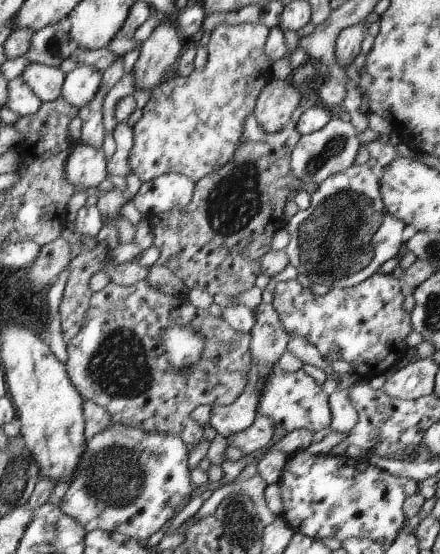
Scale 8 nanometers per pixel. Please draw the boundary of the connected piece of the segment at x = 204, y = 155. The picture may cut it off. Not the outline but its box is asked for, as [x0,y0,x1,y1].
[127,23,272,182]

